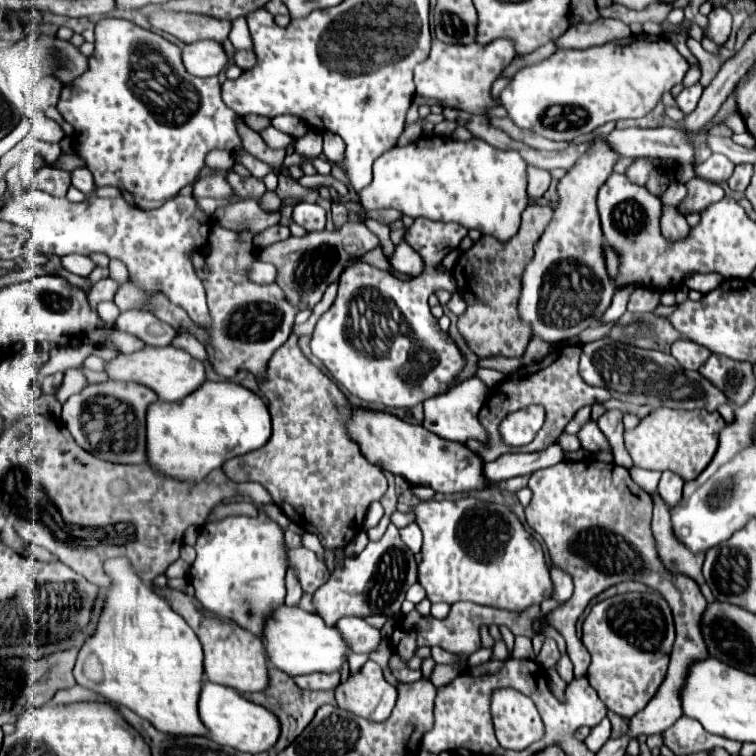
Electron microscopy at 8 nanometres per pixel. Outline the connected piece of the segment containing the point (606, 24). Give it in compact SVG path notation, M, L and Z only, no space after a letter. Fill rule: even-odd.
M600 18L592 24L584 22L574 24L560 38L556 38L556 44L558 48L588 48L588 46L606 44L610 40L628 38L630 34L632 32L624 22L612 18Z

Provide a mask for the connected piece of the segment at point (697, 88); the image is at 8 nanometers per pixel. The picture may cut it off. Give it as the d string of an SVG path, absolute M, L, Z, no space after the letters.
M694 84L692 88L684 88L684 90L676 96L676 102L678 102L680 110L682 110L684 114L694 112L694 108L698 106L700 94L702 94L702 86L700 86L700 84Z

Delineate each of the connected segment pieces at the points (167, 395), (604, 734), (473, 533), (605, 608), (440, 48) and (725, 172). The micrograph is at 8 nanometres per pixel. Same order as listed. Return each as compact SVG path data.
M144 346L142 350L134 354L118 354L116 358L108 360L104 366L104 372L108 374L108 380L118 380L118 382L136 382L142 386L148 386L158 394L158 398L166 402L182 400L190 392L194 392L202 382L206 382L204 374L204 364L196 358L192 358L188 352L174 348L174 346Z
M604 718L598 726L594 726L594 728L592 728L590 736L584 740L584 742L586 742L586 746L588 746L592 752L598 752L598 750L604 746L604 742L610 738L610 730L612 730L610 720L608 720L608 718Z
M460 498L460 500L428 500L420 502L416 508L397 503L400 512L414 510L416 524L424 534L422 544L422 562L418 566L418 582L426 590L430 602L454 604L468 600L482 606L492 606L508 612L524 612L532 604L540 604L546 598L552 598L554 586L548 574L546 558L538 540L524 530L518 516L502 504L492 504L478 498Z
M630 592L606 598L592 606L582 624L582 642L592 654L588 668L590 686L608 710L632 718L658 692L666 678L674 644L674 622L666 600L658 592Z
M434 38L428 60L424 60L414 68L416 94L438 100L438 104L446 108L464 110L468 114L486 114L488 108L500 106L500 102L492 98L490 90L492 90L492 84L510 66L514 56L516 56L514 44L508 40L496 40L486 46L476 42L468 46L456 46L456 44L448 46Z
M712 154L706 162L698 164L694 168L694 172L702 180L710 180L710 182L718 182L720 184L720 182L728 182L728 178L734 172L734 164L722 154Z

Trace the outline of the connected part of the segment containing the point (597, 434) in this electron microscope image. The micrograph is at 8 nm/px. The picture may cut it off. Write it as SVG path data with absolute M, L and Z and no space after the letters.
M592 420L578 432L578 438L582 442L582 448L588 450L588 452L600 452L600 450L610 450L612 452L606 436L600 432L598 424L592 422Z

